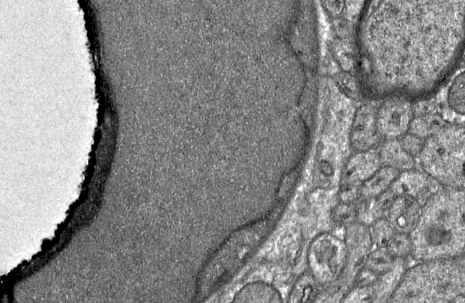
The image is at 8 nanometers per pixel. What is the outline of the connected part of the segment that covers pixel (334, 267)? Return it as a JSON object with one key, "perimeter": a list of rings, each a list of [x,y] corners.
{"perimeter":[[[341,230],[321,233],[309,245],[308,271],[316,282],[324,287],[334,282],[346,262],[347,249]]]}

